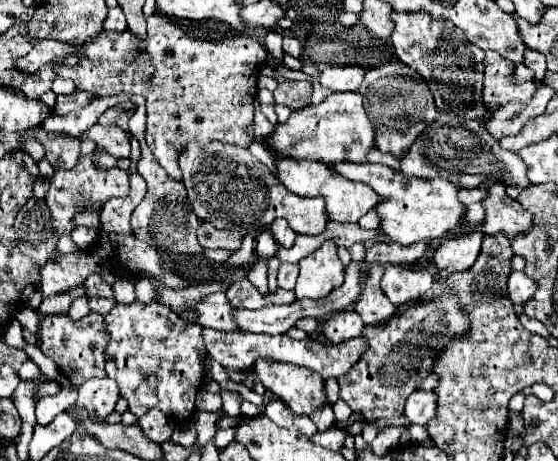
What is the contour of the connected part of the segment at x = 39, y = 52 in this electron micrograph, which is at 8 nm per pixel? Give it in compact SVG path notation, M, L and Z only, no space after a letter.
M41 40L41 42L33 42L33 50L25 56L17 60L17 68L23 72L37 72L43 64L51 62L51 58L61 56L61 54L69 54L69 46L61 46L61 42L53 42L53 40Z

